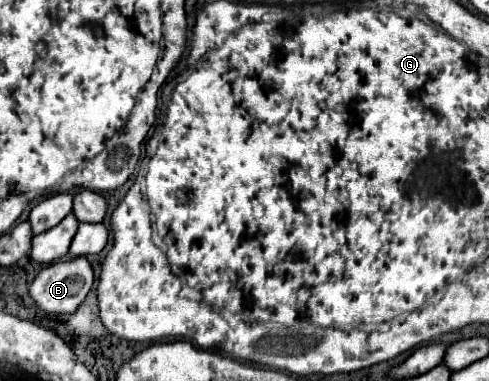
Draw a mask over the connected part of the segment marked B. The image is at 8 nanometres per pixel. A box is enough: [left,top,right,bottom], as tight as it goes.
[30,257,94,313]

